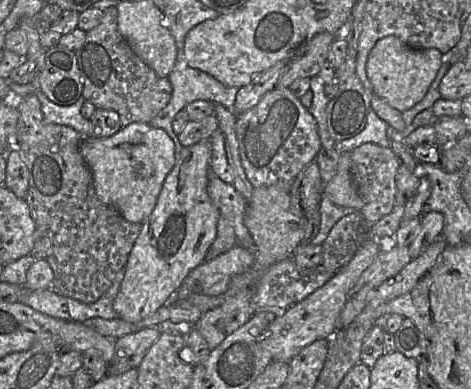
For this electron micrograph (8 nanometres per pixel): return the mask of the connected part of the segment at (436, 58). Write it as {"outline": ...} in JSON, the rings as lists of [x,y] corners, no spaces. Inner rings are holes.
{"outline":[[[396,36],[379,39],[366,62],[366,73],[374,93],[391,107],[404,112],[415,106],[426,95],[442,64],[442,53],[436,48],[412,49]]]}

